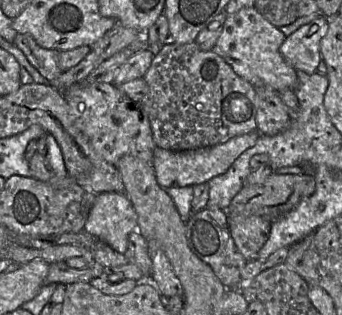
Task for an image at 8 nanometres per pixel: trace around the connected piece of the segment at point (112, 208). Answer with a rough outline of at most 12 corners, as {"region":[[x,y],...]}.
{"region":[[127,195],[95,196],[84,231],[125,254],[138,216]]}

